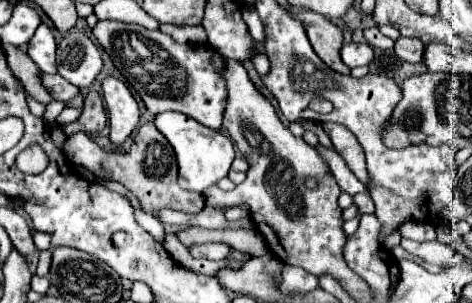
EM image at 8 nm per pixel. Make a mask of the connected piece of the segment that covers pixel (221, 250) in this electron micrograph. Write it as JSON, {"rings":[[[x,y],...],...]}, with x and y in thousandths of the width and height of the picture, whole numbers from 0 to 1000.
{"rings":[[[441,802],[441,809],[407,809],[407,815],[398,815],[398,828],[415,855],[432,848],[445,861],[470,861],[483,842],[487,815],[475,802]]]}

